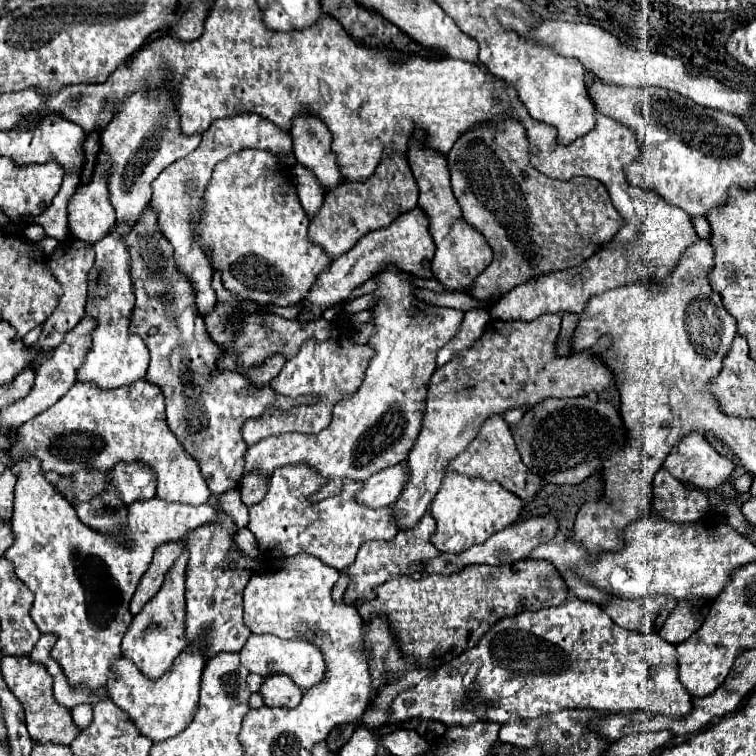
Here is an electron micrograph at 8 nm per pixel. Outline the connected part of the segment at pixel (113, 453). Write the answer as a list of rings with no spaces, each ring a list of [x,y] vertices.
[[[77,381],[65,397],[17,430],[10,448],[11,456],[16,460],[37,457],[47,473],[57,471],[69,477],[87,467],[107,471],[119,461],[143,461],[157,473],[161,499],[203,505],[211,495],[199,463],[187,455],[177,437],[167,429],[163,393],[149,381],[135,381],[119,389],[99,389],[95,383]]]

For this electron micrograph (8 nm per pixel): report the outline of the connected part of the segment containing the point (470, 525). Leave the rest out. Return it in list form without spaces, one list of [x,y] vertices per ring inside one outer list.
[[[447,473],[437,497],[431,503],[431,513],[437,523],[435,533],[431,535],[431,543],[439,551],[447,553],[463,553],[475,543],[485,543],[493,533],[513,525],[523,509],[523,501],[511,491],[503,489],[497,481],[487,483],[483,479],[469,479],[467,475]]]

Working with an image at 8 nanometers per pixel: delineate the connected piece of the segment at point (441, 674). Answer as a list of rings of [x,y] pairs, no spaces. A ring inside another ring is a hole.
[[[571,599],[559,607],[547,607],[535,613],[525,611],[517,617],[497,621],[491,627],[491,631],[483,635],[477,647],[465,651],[461,657],[439,667],[437,675],[431,681],[423,681],[415,689],[403,691],[403,695],[399,695],[393,701],[389,723],[403,723],[413,717],[435,719],[445,725],[469,725],[477,721],[479,717],[473,711],[469,711],[465,705],[461,705],[467,699],[461,679],[465,677],[471,663],[475,661],[481,661],[481,667],[477,669],[477,679],[472,686],[473,692],[487,701],[487,719],[497,721],[501,725],[517,717],[529,719],[529,717],[539,717],[539,715],[547,715],[547,713],[555,713],[555,711],[571,709],[571,707],[573,709],[587,707],[587,709],[599,709],[599,711],[611,711],[611,713],[645,709],[645,711],[669,715],[675,719],[685,717],[689,709],[693,709],[691,697],[679,681],[677,651],[671,643],[663,641],[657,633],[653,635],[629,633],[627,629],[615,625],[611,617],[607,617],[607,613],[595,603]],[[511,677],[519,677],[523,681],[523,687],[511,697],[503,697],[501,683],[505,683]]]

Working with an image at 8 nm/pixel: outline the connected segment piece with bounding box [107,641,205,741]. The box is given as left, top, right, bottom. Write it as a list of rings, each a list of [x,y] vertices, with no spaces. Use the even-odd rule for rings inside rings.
[[[195,641],[187,649],[183,649],[173,661],[171,669],[159,679],[145,677],[135,667],[133,661],[129,661],[127,657],[119,657],[111,665],[111,679],[107,681],[107,689],[111,693],[113,703],[121,707],[125,713],[129,713],[135,725],[151,741],[165,741],[169,737],[179,735],[185,729],[185,725],[191,723],[199,701],[199,683],[201,683],[203,667],[205,667],[203,641],[201,643]]]

